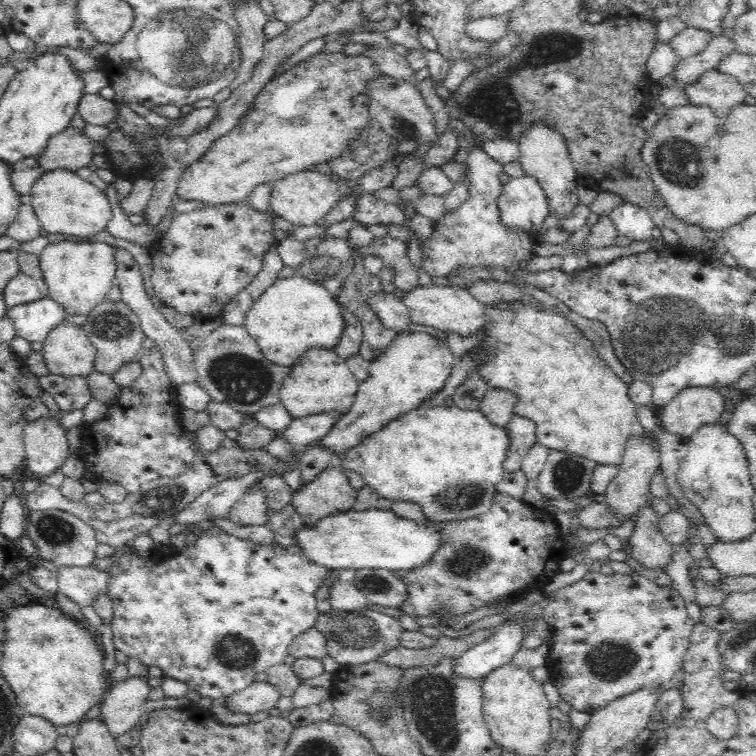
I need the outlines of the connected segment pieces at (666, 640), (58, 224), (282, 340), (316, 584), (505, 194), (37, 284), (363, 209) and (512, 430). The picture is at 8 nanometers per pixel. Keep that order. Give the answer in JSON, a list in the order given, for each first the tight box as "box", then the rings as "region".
[{"box":[542,571,695,715],"region":[[[588,571],[578,582],[556,590],[554,596],[550,597],[546,594],[542,606],[546,613],[546,624],[551,631],[548,661],[545,666],[549,671],[549,681],[556,686],[561,695],[561,700],[568,702],[576,712],[588,712],[591,715],[618,698],[628,696],[628,694],[632,694],[646,686],[658,688],[664,682],[668,682],[668,680],[682,674],[684,657],[691,643],[691,634],[695,622],[686,611],[685,599],[672,586],[662,587],[656,581],[651,581],[638,573],[633,575],[620,573],[604,575],[600,571]]]},{"box":[31,169,112,239],"region":[[[68,169],[46,171],[44,176],[36,180],[31,196],[31,205],[41,228],[50,234],[70,234],[79,239],[92,238],[107,230],[107,224],[112,218],[112,206],[102,188]]]},{"box":[244,273,344,367],"region":[[[298,273],[277,279],[256,299],[245,314],[244,329],[258,342],[262,355],[270,362],[292,367],[312,348],[332,350],[344,332],[344,315],[337,297],[321,283],[312,282]]]},{"box":[107,525,331,698],"region":[[[203,525],[203,533],[194,545],[186,545],[185,551],[178,551],[173,546],[155,548],[148,557],[142,559],[132,549],[132,553],[125,554],[116,565],[110,567],[110,586],[107,595],[112,599],[112,624],[110,628],[113,633],[113,642],[116,650],[120,650],[129,658],[138,658],[146,667],[158,667],[162,669],[164,676],[175,678],[188,685],[190,689],[197,690],[202,698],[224,698],[231,694],[248,688],[254,682],[254,676],[264,673],[268,668],[279,663],[284,663],[288,656],[288,646],[303,632],[310,630],[320,616],[316,607],[316,591],[329,576],[331,570],[324,566],[308,561],[302,555],[300,545],[283,547],[282,545],[258,544],[252,540],[236,538],[225,534],[218,528]]]},{"box":[498,175,548,234],"region":[[[530,175],[511,177],[498,198],[500,221],[524,233],[536,234],[548,214],[548,200],[539,182]]]},{"box":[3,273,49,308],"region":[[[18,273],[15,277],[9,278],[4,285],[3,297],[7,308],[40,300],[49,296],[49,290],[44,279],[38,279],[28,276],[24,273]]]},{"box":[353,192,407,226],"region":[[[365,192],[357,198],[353,218],[365,226],[376,223],[404,225],[407,222],[406,214],[397,203],[388,203]]]},{"box":[504,415,538,471],"region":[[[515,415],[505,429],[510,437],[510,447],[504,460],[504,471],[521,470],[524,458],[538,443],[536,424],[528,418]]]}]

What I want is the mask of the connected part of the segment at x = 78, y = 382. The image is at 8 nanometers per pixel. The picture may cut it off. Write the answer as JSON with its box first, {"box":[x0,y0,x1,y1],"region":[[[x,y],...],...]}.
{"box":[38,374,93,412],"region":[[[58,374],[38,377],[43,391],[48,393],[60,409],[60,412],[82,410],[93,397],[86,383],[86,376],[67,377]]]}

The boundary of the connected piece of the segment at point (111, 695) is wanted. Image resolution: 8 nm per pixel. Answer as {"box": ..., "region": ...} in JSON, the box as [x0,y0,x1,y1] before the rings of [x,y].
{"box":[99,676,151,739],"region":[[[136,676],[114,682],[101,706],[99,719],[116,739],[140,722],[143,706],[151,687],[145,678]]]}

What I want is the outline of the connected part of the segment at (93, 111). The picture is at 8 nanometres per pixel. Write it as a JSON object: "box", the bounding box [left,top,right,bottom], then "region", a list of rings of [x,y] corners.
{"box":[77,93,118,126],"region":[[[99,93],[83,95],[77,112],[87,124],[106,126],[116,120],[118,104],[112,99],[103,98]]]}

